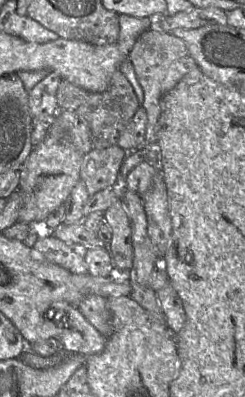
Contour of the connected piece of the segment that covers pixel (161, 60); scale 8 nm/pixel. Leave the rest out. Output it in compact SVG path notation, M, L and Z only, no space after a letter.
M156 27L146 30L138 37L127 57L134 67L144 93L141 107L145 109L147 114L146 142L155 143L163 96L181 80L187 83L195 83L204 74L190 55L183 40Z

